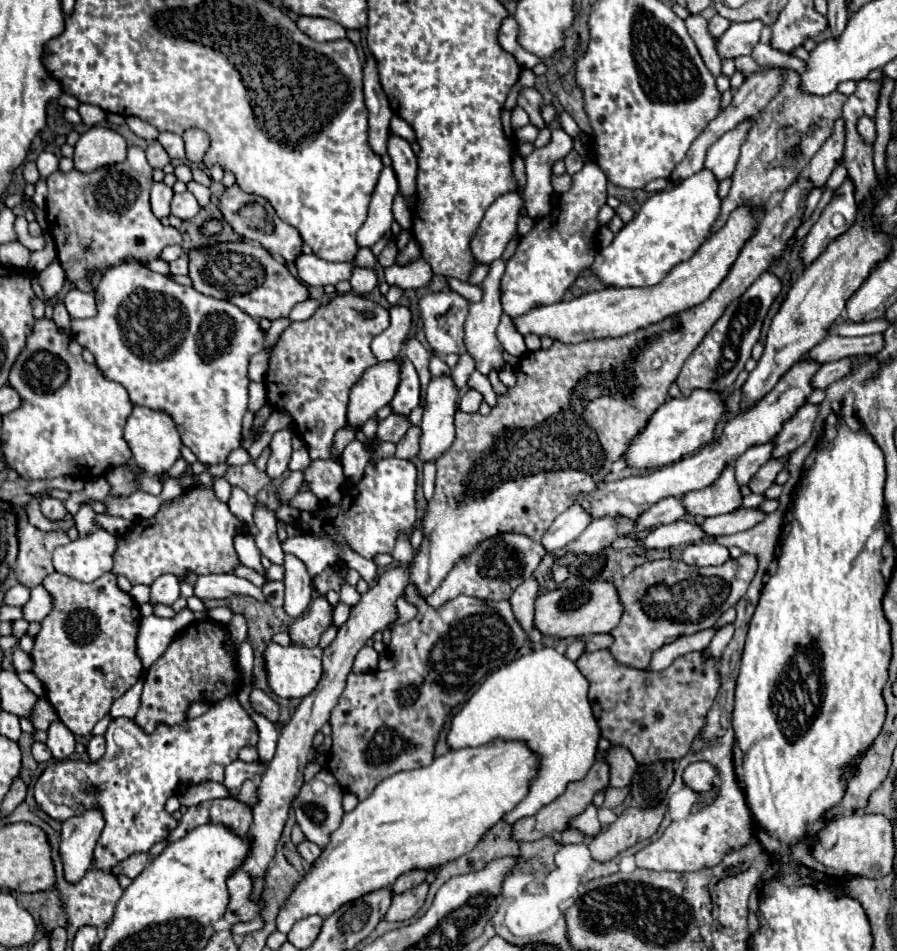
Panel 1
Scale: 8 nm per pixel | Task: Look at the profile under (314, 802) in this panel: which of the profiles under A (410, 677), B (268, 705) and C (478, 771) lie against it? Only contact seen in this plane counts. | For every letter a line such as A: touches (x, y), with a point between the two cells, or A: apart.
A: touches (336, 779)
B: apart
C: touches (333, 830)

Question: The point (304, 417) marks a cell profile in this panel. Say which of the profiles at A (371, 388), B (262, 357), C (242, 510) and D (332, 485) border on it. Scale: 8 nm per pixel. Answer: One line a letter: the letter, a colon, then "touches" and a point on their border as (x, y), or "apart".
A: touches (351, 390)
B: touches (268, 365)
C: apart
D: touches (322, 458)

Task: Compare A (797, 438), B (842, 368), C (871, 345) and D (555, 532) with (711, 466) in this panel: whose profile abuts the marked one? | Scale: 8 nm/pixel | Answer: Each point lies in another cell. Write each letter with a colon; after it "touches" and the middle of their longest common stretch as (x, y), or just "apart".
A: touches (787, 419)
B: touches (812, 377)
C: touches (813, 361)
D: touches (584, 510)

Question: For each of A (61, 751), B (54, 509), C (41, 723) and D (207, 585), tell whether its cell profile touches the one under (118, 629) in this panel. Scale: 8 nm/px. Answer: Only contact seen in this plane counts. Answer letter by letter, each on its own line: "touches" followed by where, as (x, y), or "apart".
A: touches (66, 726)
B: apart
C: touches (51, 707)
D: apart

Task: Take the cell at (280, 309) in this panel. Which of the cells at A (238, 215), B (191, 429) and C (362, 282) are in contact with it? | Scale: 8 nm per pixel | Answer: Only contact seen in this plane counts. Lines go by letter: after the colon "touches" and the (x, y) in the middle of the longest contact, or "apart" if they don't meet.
A: touches (266, 249)
B: touches (226, 300)
C: apart

